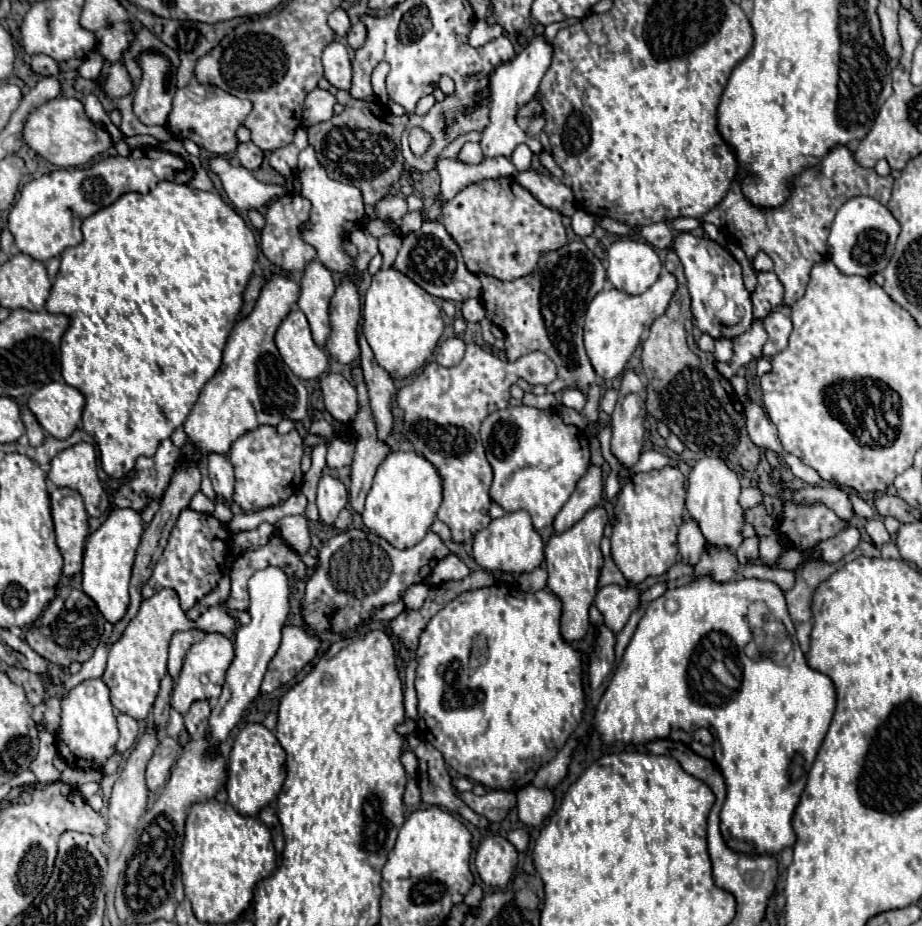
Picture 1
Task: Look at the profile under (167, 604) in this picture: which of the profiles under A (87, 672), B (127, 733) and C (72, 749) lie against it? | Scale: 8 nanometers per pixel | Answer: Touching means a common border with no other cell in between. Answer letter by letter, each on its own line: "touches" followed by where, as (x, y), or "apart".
A: touches (107, 661)
B: touches (128, 715)
C: touches (109, 693)

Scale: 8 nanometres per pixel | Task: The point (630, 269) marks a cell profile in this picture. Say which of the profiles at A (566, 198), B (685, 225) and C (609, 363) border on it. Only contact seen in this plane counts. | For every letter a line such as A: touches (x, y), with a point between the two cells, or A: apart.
A: apart
B: apart
C: touches (639, 293)

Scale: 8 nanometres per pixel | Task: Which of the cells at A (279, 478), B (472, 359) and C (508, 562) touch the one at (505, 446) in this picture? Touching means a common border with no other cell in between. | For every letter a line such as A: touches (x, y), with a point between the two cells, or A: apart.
A: apart
B: touches (485, 451)
C: touches (528, 515)

